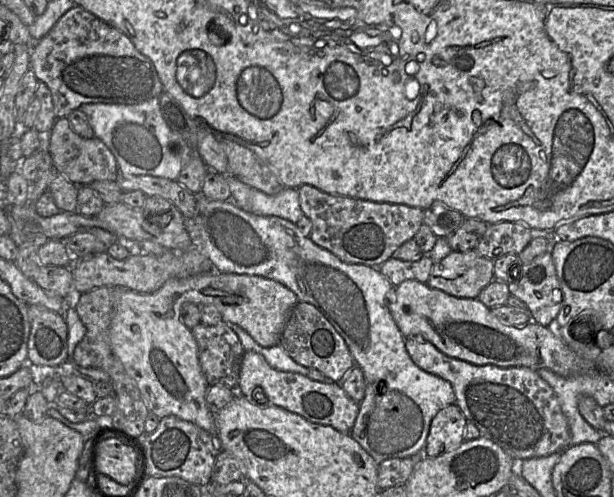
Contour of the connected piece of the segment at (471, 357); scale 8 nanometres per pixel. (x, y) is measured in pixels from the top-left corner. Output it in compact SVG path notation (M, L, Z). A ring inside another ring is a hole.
M405 280L394 288L389 296L390 313L402 335L422 338L431 342L441 352L452 358L464 360L474 365L495 365L498 367L526 367L534 371L548 369L562 377L594 370L593 362L578 356L559 337L553 327L544 327L533 321L524 326L503 324L478 298L458 298L441 290L432 289L426 283Z

